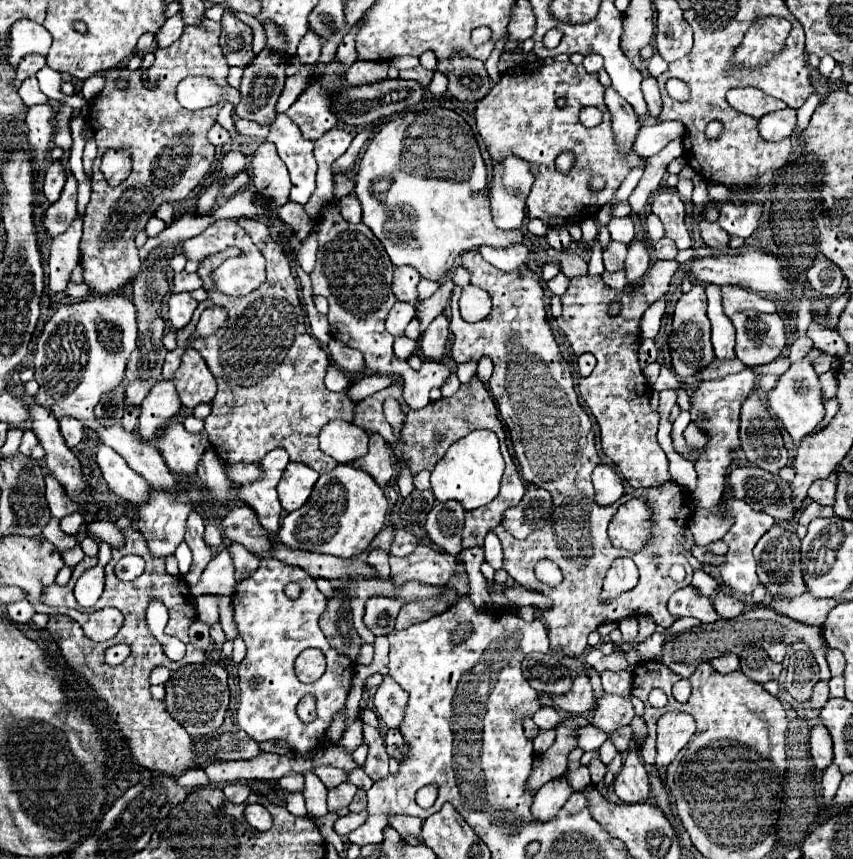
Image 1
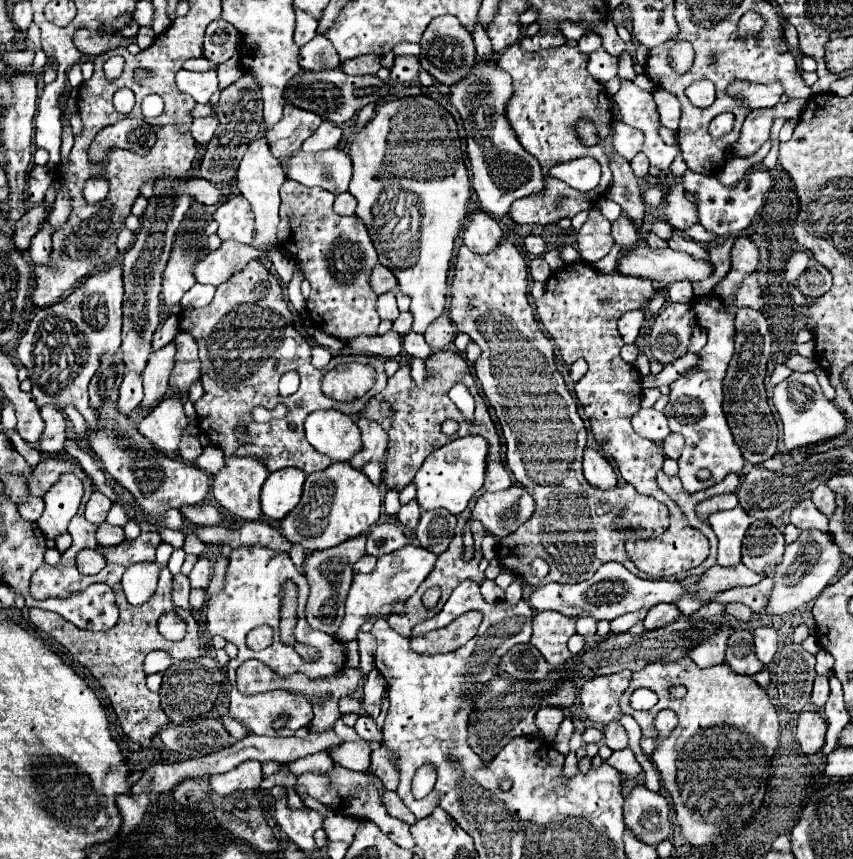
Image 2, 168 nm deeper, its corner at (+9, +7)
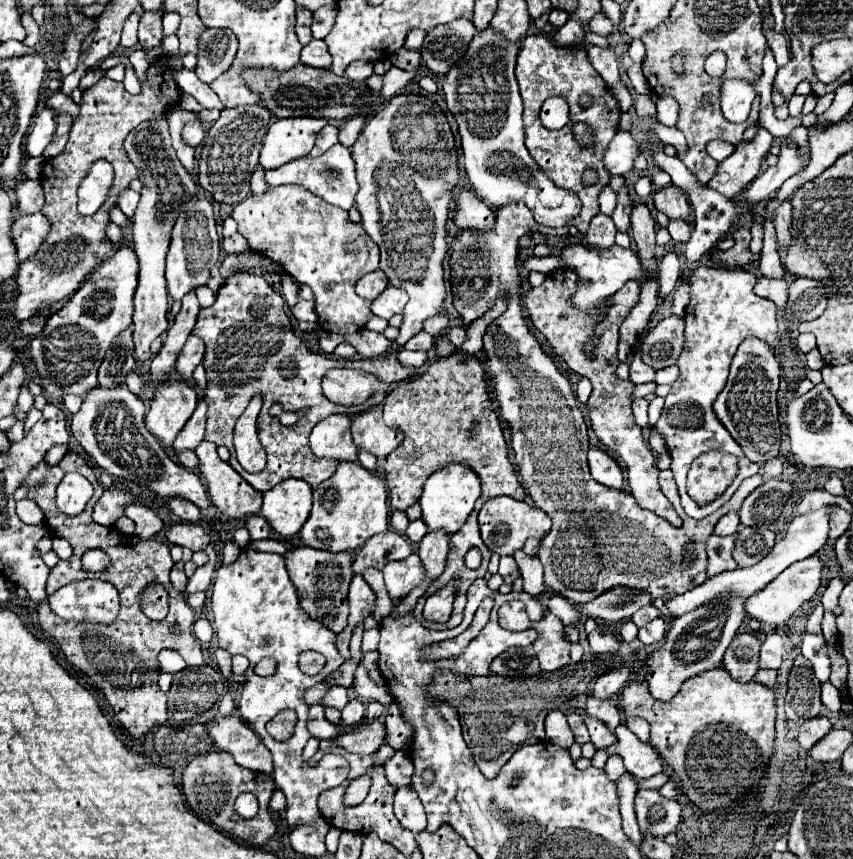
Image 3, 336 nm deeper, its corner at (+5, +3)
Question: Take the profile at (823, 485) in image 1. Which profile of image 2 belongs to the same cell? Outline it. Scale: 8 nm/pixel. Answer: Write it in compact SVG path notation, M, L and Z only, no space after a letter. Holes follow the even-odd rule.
M820 484L814 492L812 492L812 502L816 504L816 508L824 514L824 516L832 516L836 510L836 498L834 492L830 488L826 488L826 484Z

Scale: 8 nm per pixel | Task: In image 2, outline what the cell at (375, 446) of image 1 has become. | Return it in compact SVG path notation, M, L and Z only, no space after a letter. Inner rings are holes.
M358 418L356 424L362 434L362 448L354 454L350 464L354 468L362 468L370 460L380 462L382 456L386 454L386 444L388 444L386 430L376 420L368 420L368 418Z

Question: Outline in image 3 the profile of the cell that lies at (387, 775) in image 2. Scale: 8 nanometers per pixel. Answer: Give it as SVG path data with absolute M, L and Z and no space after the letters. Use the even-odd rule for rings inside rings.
M396 750L394 756L384 762L384 772L386 772L388 782L390 782L394 788L408 786L408 784L410 784L410 776L412 776L412 772L414 772L410 754L408 754L406 750Z

